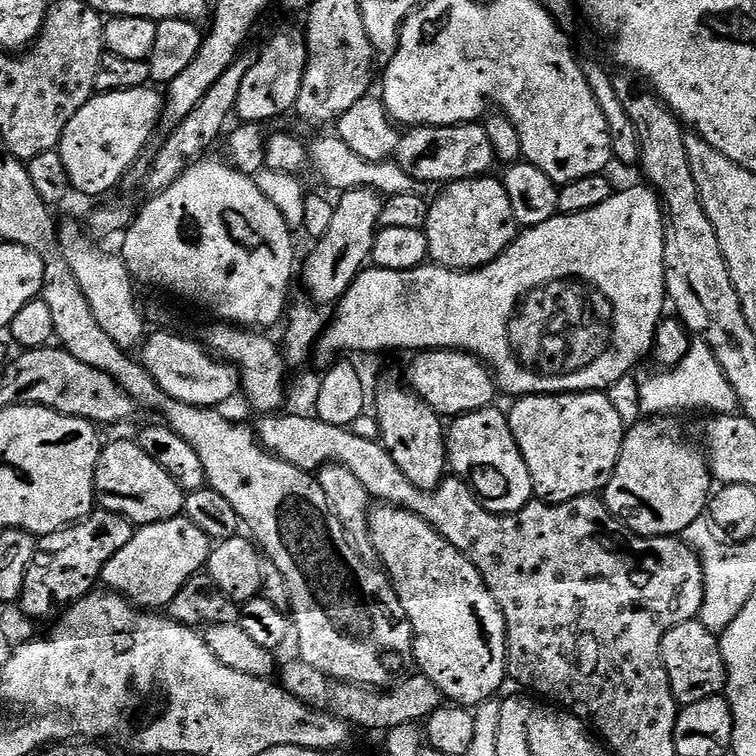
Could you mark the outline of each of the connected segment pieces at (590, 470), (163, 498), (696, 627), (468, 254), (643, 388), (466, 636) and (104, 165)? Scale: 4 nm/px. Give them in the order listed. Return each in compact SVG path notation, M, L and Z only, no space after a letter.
M564 392L561 396L521 396L515 401L516 404L512 409L507 409L508 425L516 439L518 450L522 454L522 458L526 462L526 466L530 470L530 478L532 479L532 491L537 501L546 504L561 504L562 502L570 502L579 496L590 496L599 493L610 482L610 478L616 469L616 463L620 457L620 451L624 445L624 433L626 426L622 422L622 418L618 418L618 410L614 410L614 402L610 402L610 398L604 392Z
M116 440L103 445L96 467L96 491L103 511L123 516L136 526L173 520L184 511L186 493L180 483L133 441Z
M699 619L682 622L667 632L660 643L660 663L664 665L677 705L702 702L725 691L728 668L720 653L717 633L706 630Z
M485 174L475 180L458 180L443 189L428 210L428 254L435 263L457 270L480 268L497 260L518 235L516 215L508 192L499 179Z
M696 338L689 343L686 358L678 362L673 368L660 370L657 376L648 376L638 383L638 398L640 399L640 410L645 417L656 418L661 414L676 414L672 412L696 412L699 408L709 408L712 414L728 414L737 407L736 395L722 370L722 366L716 357L716 351L704 340Z
M395 506L376 507L368 513L368 533L376 559L392 581L392 589L412 627L415 667L420 667L417 669L422 675L438 686L441 697L449 696L453 705L479 706L493 699L508 676L508 631L502 610L488 593L480 571L415 512Z
M152 86L118 90L117 92L101 92L93 95L91 100L70 118L66 130L60 139L59 154L62 166L66 166L66 174L70 178L73 189L84 196L100 196L108 192L119 180L123 181L133 164L145 155L144 147L152 140L152 135L162 124L165 97L155 92Z

